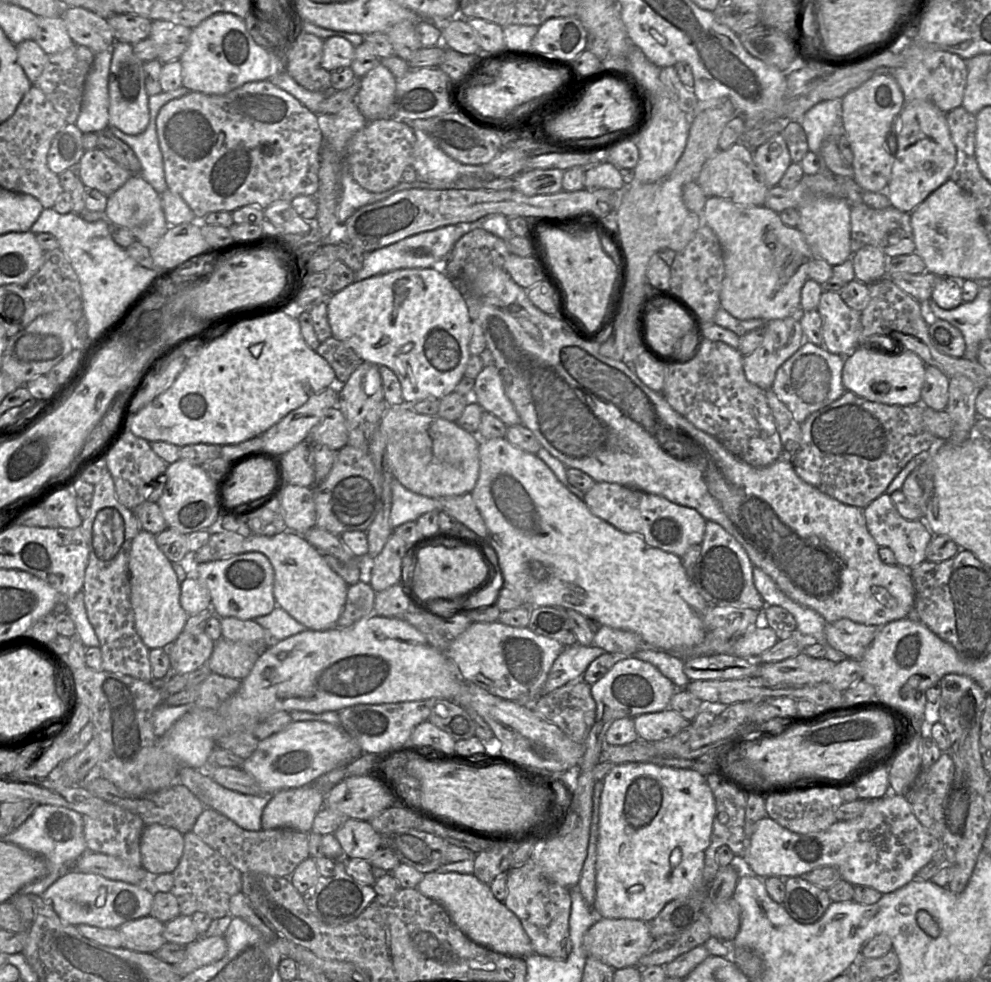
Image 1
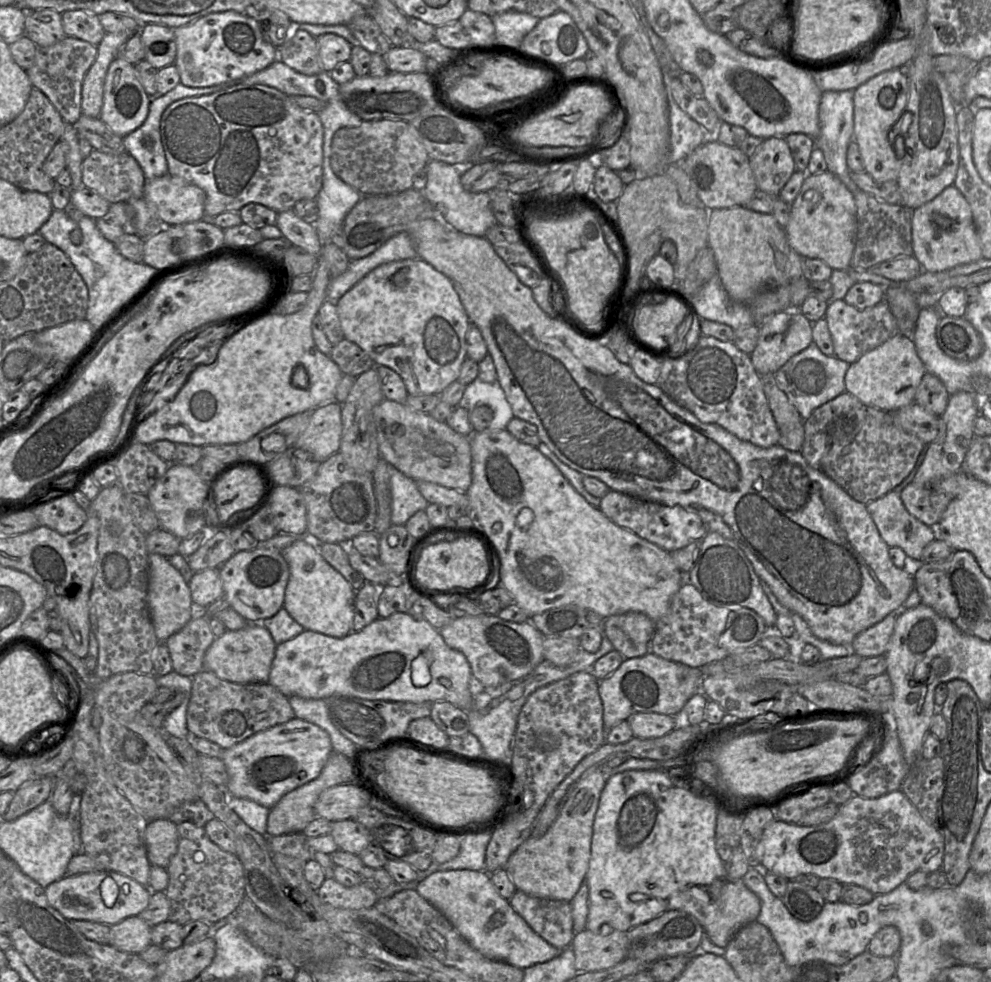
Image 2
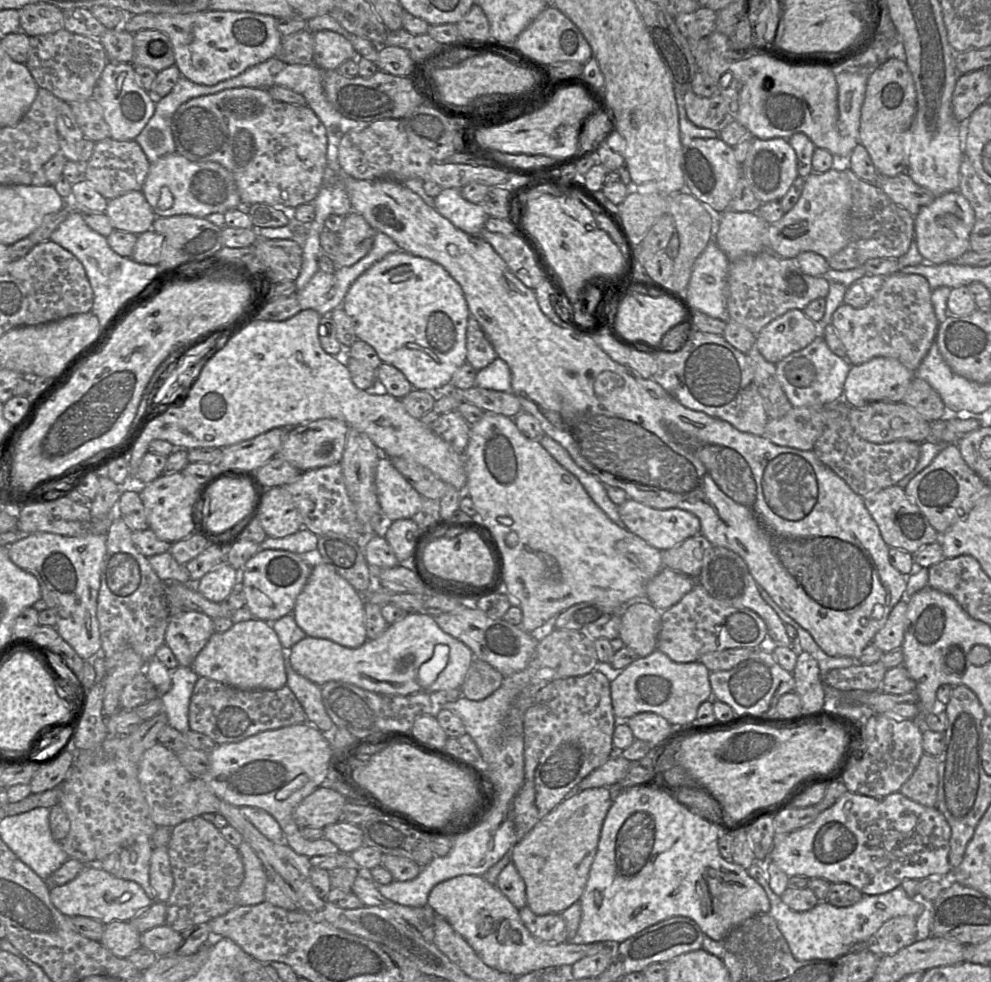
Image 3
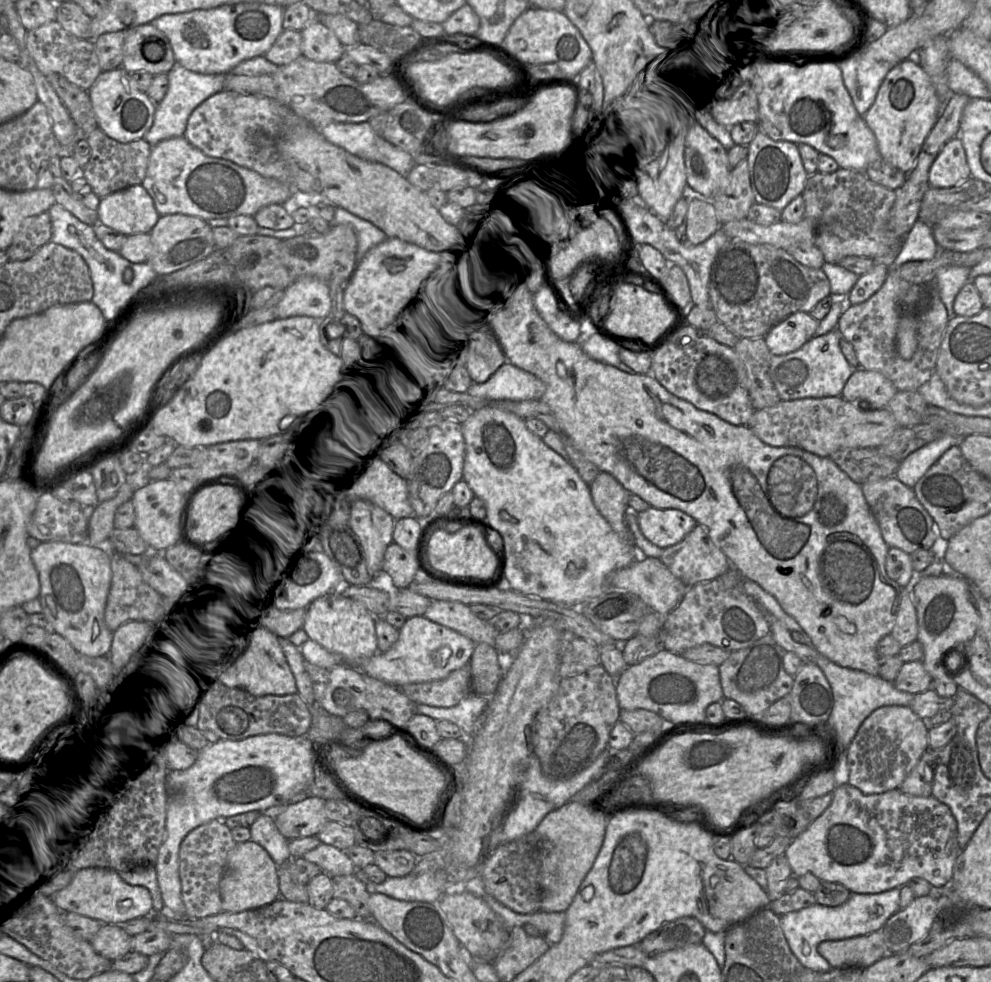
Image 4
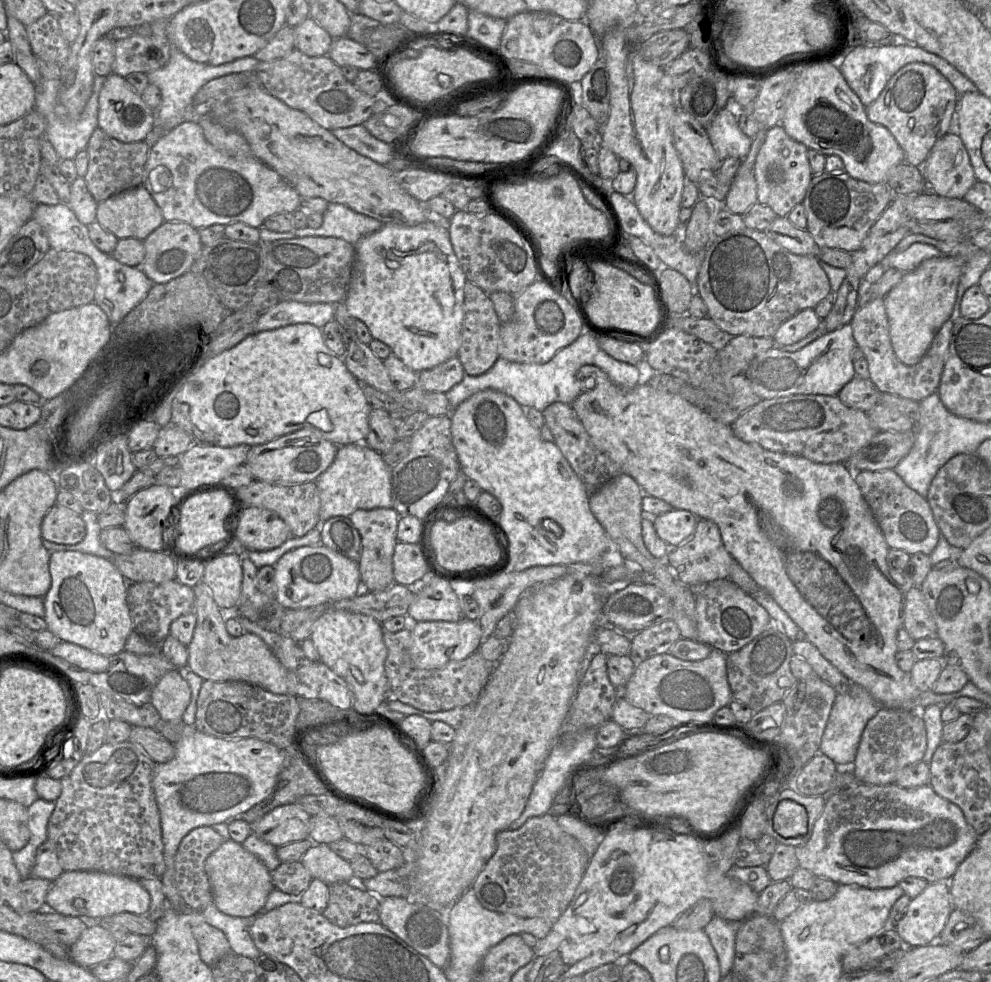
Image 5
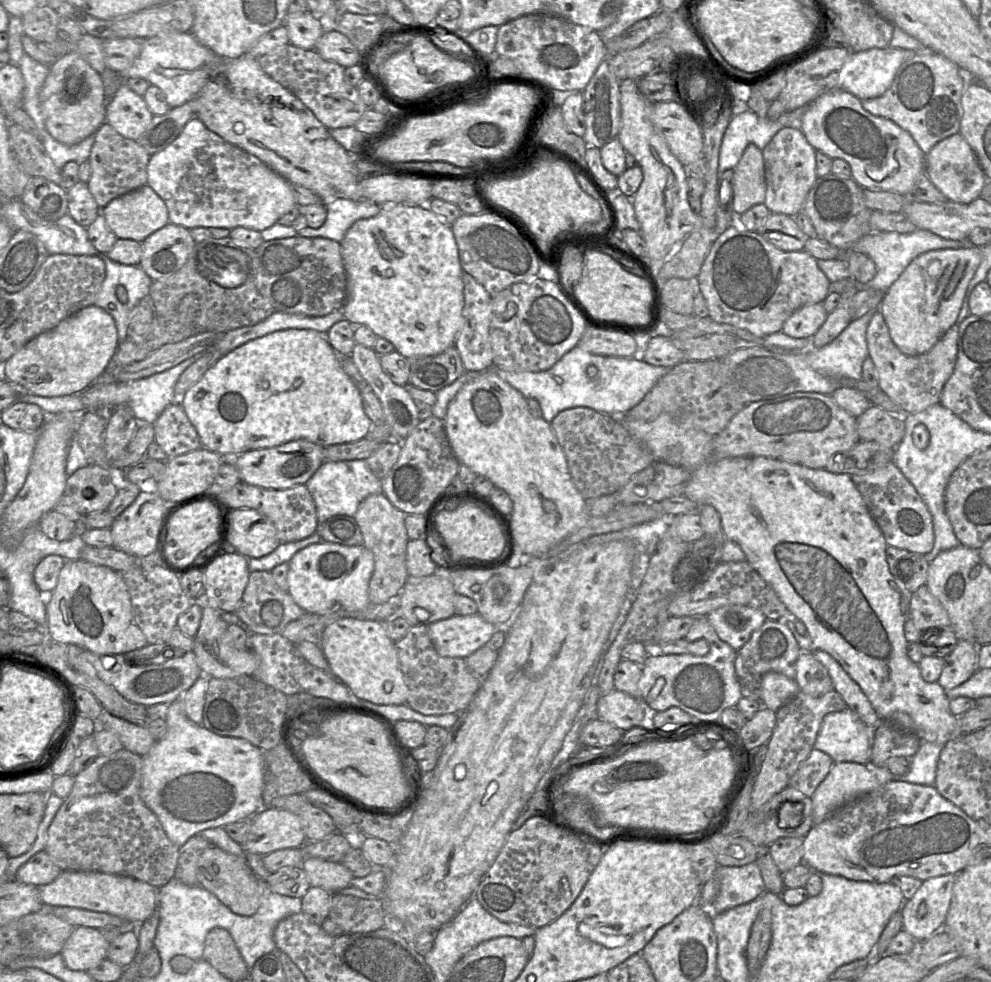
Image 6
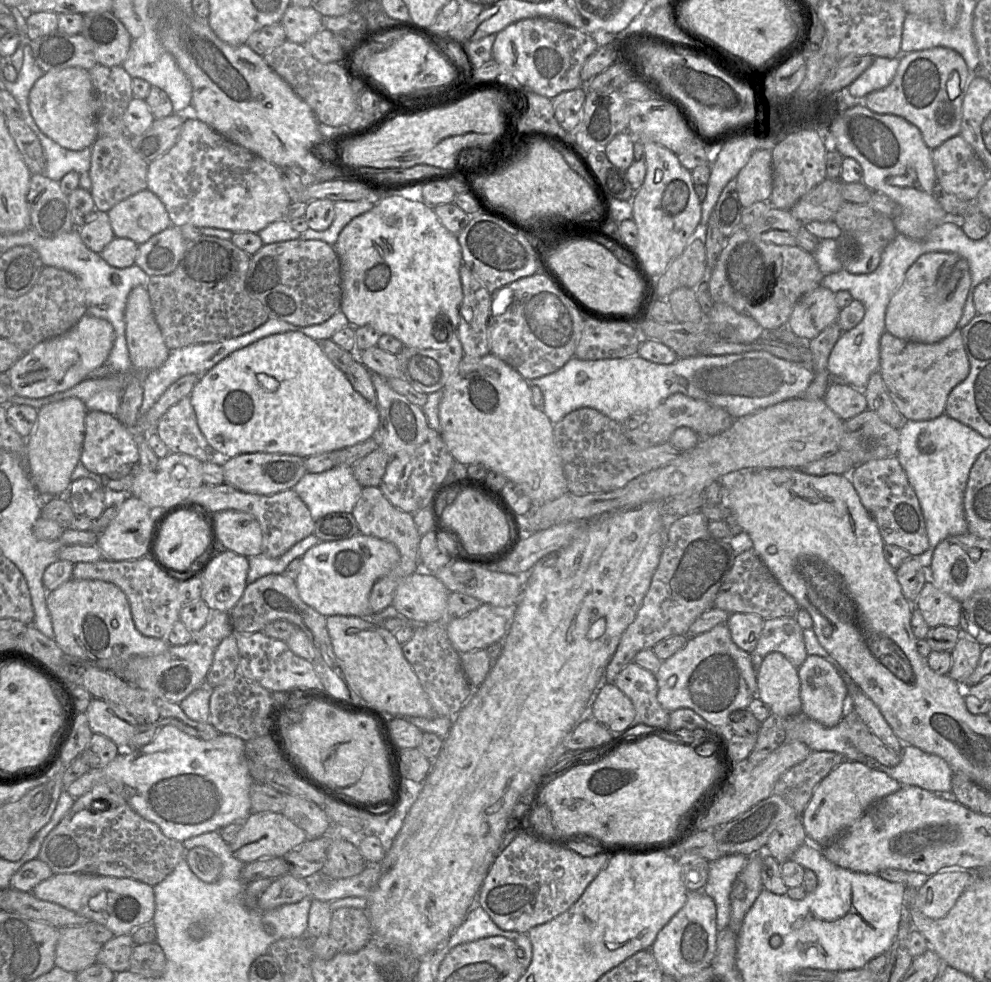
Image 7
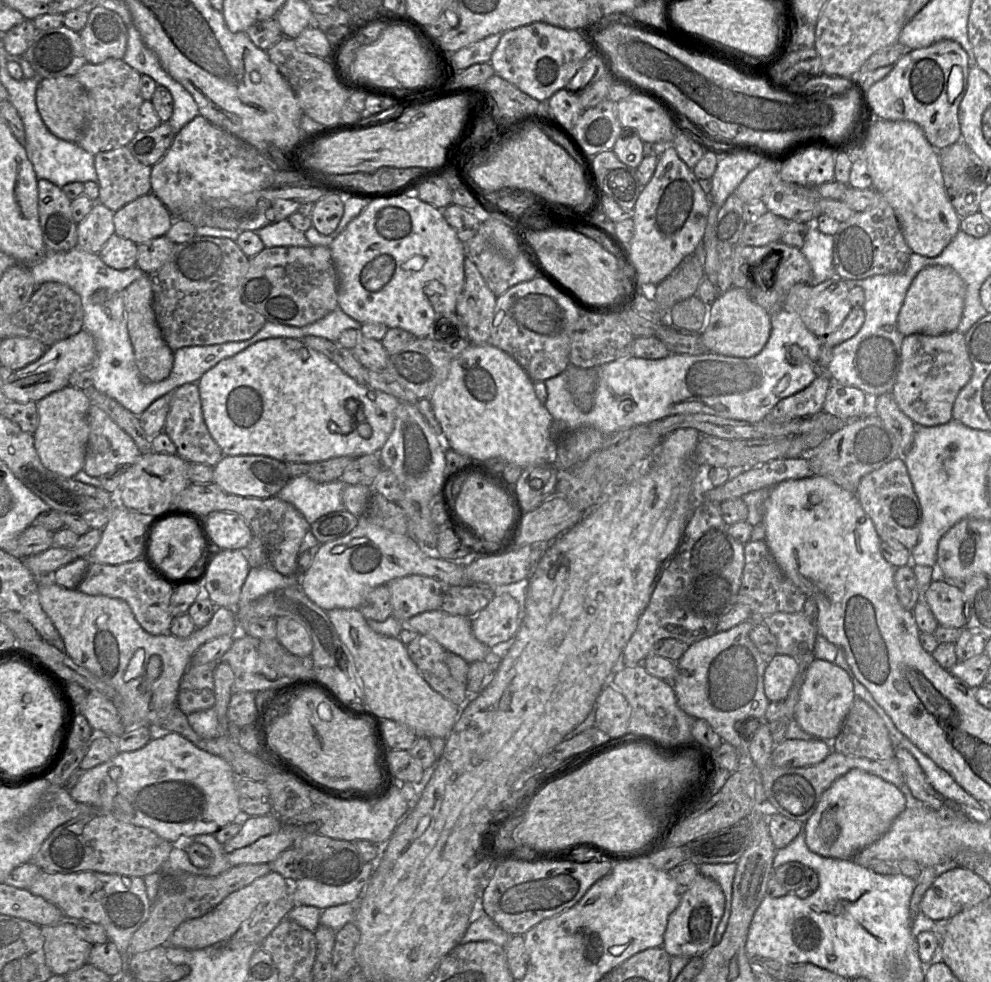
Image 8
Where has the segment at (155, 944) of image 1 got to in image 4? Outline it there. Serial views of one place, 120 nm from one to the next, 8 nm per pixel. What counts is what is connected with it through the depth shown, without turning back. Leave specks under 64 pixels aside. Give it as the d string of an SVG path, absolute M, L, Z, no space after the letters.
M102 924L90 942L100 955L114 961L132 951L131 941L121 925Z

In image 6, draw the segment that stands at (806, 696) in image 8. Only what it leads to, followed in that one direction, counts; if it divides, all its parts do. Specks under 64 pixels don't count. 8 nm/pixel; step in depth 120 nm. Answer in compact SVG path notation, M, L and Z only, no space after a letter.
M801 652L796 661L795 681L801 692L819 697L834 690L827 669L811 652Z

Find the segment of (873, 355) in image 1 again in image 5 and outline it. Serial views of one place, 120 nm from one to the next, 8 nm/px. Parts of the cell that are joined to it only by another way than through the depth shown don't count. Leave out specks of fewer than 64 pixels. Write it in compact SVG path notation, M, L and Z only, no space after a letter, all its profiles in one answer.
M855 376L837 394L842 403L848 407L868 412L874 408L880 398L881 392L870 379Z

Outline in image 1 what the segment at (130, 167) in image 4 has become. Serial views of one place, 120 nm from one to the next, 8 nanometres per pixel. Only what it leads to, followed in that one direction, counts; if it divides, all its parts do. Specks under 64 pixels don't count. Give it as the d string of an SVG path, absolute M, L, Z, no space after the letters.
M99 148L86 150L77 165L77 175L86 187L110 196L133 175Z

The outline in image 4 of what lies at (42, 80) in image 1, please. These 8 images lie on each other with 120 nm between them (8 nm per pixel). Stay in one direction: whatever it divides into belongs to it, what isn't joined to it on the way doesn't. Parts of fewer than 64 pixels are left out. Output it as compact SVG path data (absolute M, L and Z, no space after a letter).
M57 20L28 31L26 46L42 74L45 76L52 73L60 74L83 90L88 91L102 72L94 41L74 36L64 30Z

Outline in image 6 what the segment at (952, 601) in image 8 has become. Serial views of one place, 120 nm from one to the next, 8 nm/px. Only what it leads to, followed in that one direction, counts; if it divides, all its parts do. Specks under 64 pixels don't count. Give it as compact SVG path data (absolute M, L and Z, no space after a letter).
M926 585L911 596L910 619L921 633L930 629L951 629L947 611Z

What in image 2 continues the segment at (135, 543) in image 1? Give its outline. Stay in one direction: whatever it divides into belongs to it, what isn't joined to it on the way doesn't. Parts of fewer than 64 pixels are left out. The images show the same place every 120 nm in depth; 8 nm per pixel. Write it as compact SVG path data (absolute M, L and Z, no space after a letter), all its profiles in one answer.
M149 553L148 563L146 602L155 635L159 642L165 642L195 616L196 610L188 584L165 556Z

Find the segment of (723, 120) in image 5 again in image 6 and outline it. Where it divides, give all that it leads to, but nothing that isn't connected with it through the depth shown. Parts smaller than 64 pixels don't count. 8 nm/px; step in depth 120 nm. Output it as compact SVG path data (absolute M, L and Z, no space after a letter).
M806 107L783 113L778 119L760 118L747 108L740 108L724 133L718 161L718 179L724 171L734 169L749 144L763 150L782 128L799 128Z

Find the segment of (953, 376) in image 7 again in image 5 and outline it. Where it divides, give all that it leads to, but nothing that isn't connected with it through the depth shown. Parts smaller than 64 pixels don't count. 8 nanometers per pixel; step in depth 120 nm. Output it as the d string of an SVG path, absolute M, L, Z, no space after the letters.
M884 298L862 301L850 322L857 347L865 354L869 379L881 392L908 398L917 402L937 393L945 362L949 354L953 322L947 320L936 333L928 351L915 365L905 365L897 358L890 339L889 321Z

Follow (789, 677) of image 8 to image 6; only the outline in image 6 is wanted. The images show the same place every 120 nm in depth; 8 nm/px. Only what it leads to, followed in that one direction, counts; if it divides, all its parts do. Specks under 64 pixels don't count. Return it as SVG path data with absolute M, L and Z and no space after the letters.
M767 672L762 677L759 700L763 707L777 712L799 691L795 679L788 678L777 672Z

